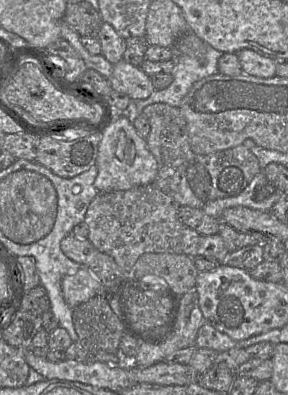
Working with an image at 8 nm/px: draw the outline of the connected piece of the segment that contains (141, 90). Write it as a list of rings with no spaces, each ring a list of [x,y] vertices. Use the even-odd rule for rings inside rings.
[[[124,60],[114,64],[108,79],[114,91],[124,93],[132,100],[146,99],[155,91],[151,77],[139,66]]]

